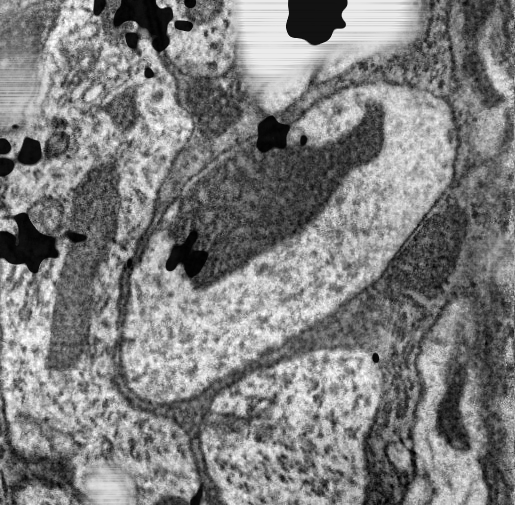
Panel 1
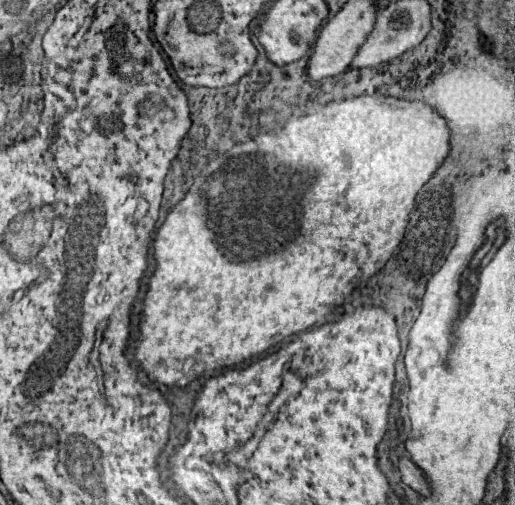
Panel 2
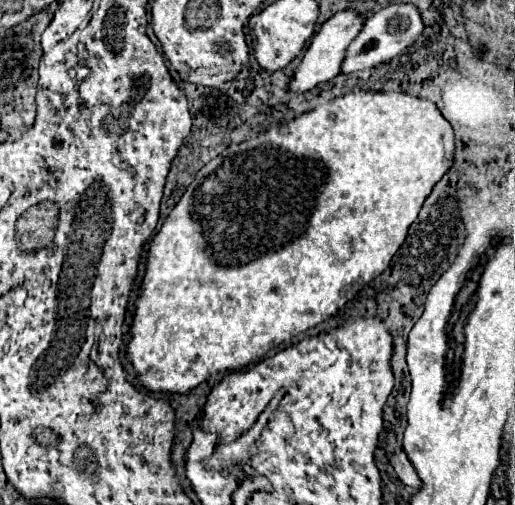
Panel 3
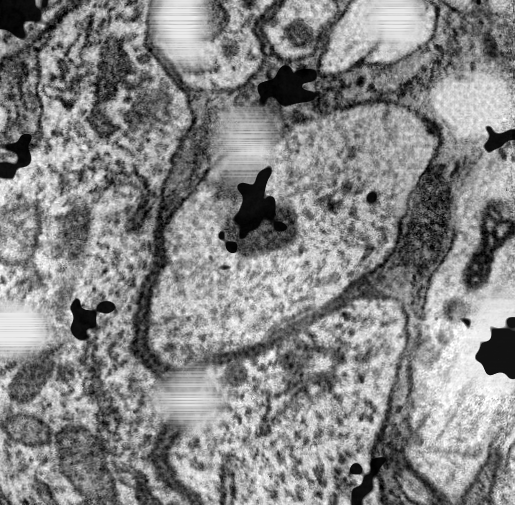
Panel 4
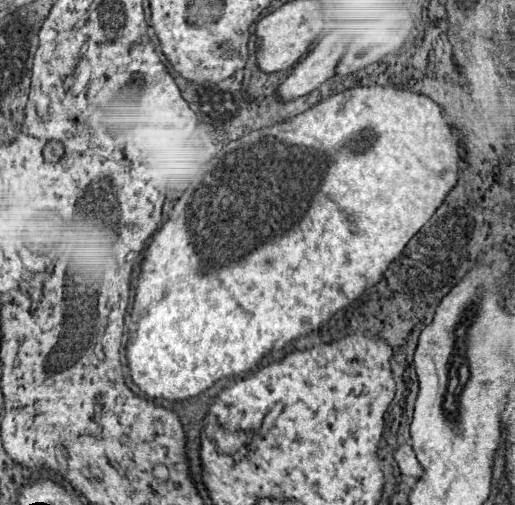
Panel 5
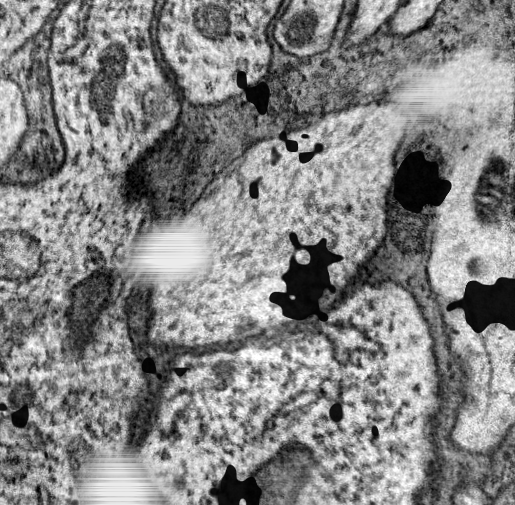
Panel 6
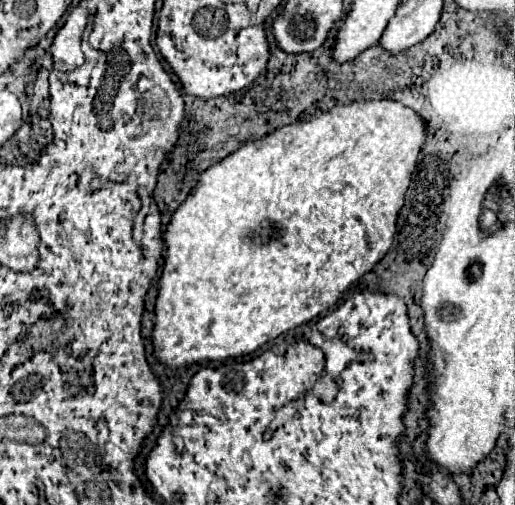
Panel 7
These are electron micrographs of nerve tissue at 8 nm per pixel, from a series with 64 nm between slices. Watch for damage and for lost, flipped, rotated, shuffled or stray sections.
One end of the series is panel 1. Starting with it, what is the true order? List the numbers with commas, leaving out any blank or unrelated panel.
1, 5, 3, 2, 4, 7, 6

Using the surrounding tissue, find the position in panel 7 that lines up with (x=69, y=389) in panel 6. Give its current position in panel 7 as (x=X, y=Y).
(x=69, y=386)

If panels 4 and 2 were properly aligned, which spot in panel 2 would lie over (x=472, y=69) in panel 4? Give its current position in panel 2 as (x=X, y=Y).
(x=473, y=63)

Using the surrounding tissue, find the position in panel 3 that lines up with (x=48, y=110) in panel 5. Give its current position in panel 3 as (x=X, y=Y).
(x=52, y=107)

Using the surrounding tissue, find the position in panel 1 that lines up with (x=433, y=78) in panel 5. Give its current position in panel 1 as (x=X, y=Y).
(x=437, y=77)

